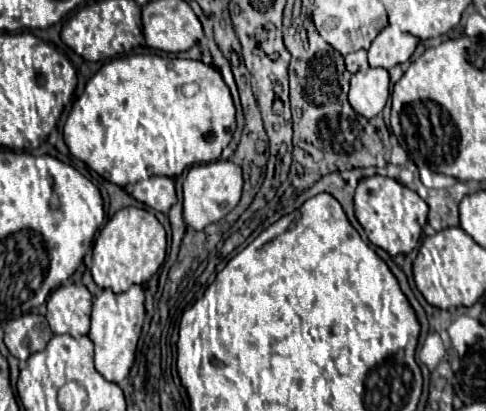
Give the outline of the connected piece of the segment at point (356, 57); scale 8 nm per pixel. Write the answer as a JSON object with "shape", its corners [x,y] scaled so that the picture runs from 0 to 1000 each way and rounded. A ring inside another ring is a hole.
{"shape":[[[751,124],[718,129],[718,134],[710,139],[710,163],[714,163],[718,178],[735,178],[735,173],[759,168],[759,158],[755,158],[755,129],[751,129]]]}

